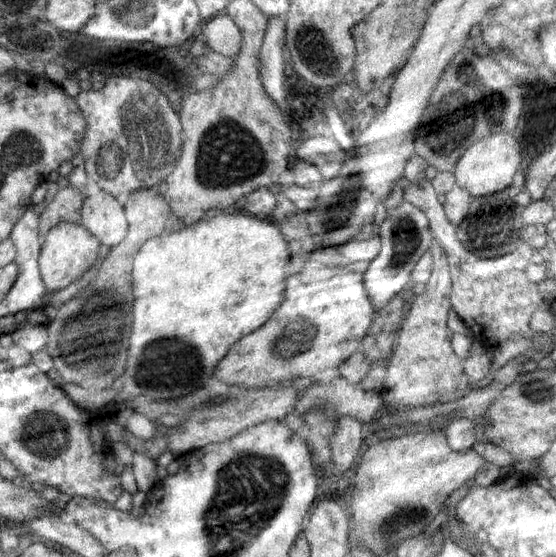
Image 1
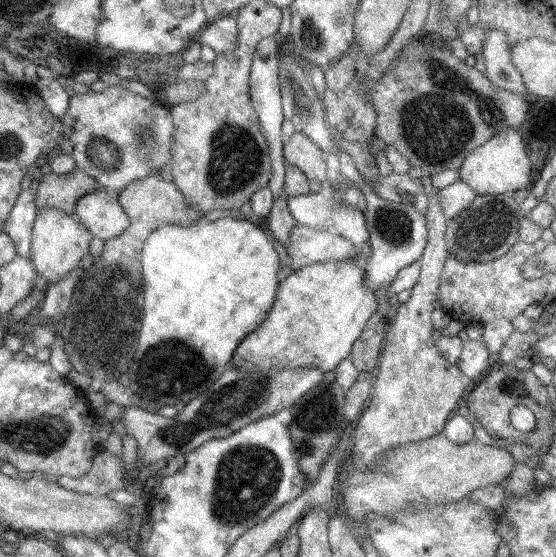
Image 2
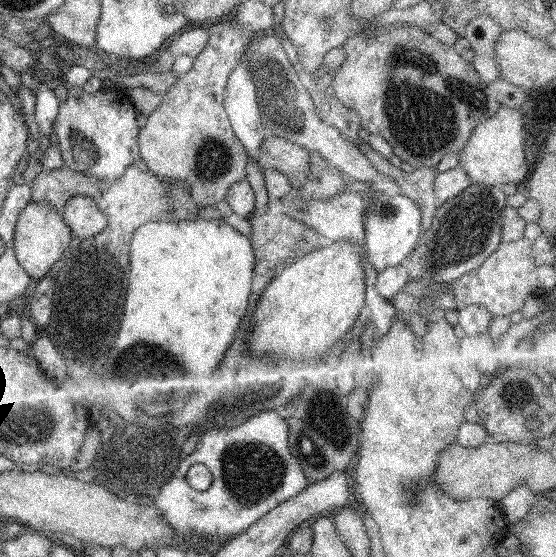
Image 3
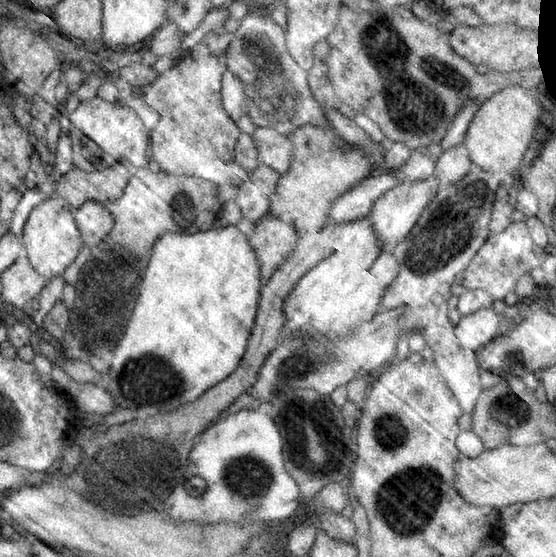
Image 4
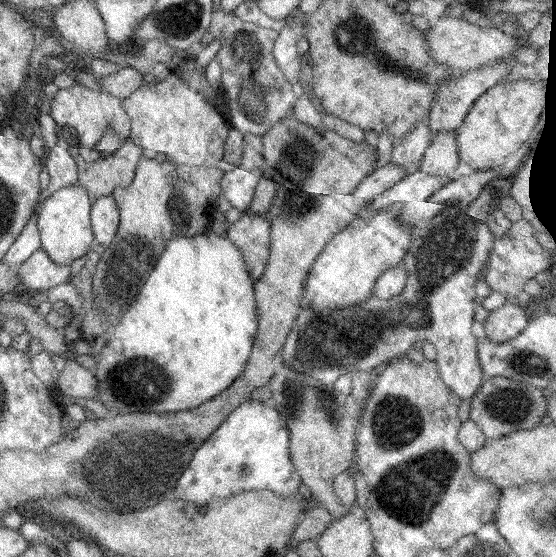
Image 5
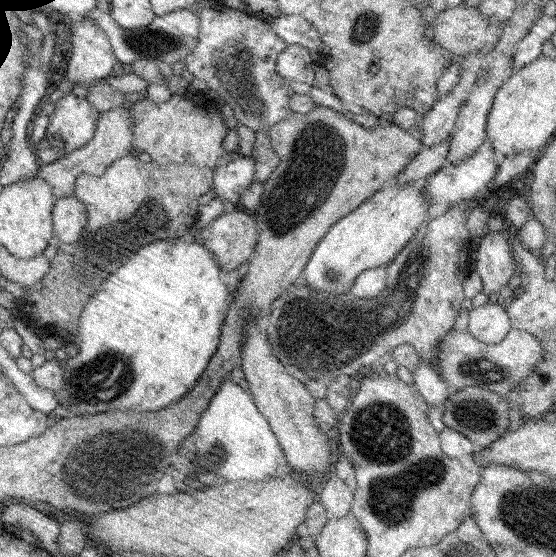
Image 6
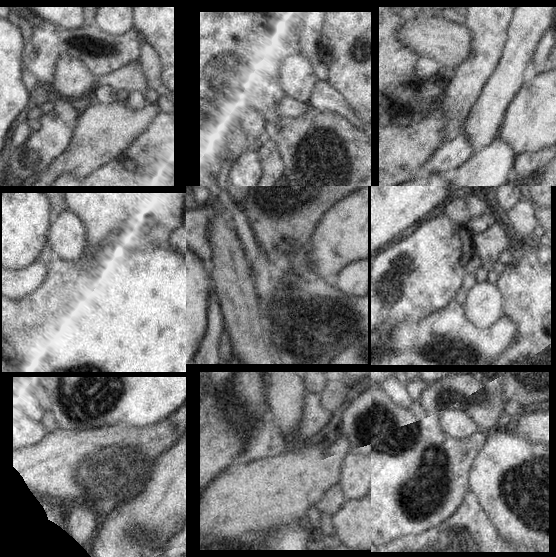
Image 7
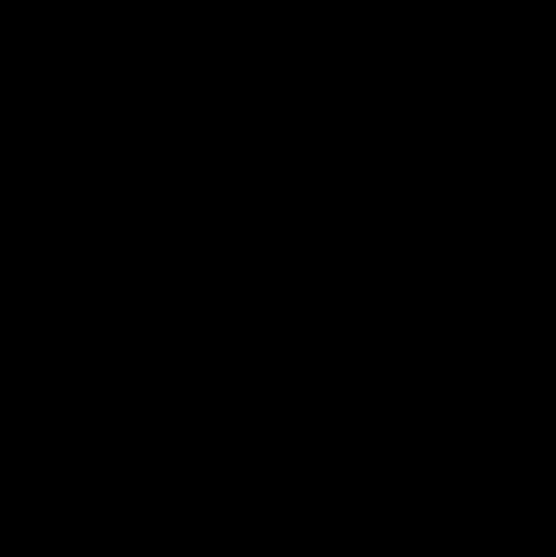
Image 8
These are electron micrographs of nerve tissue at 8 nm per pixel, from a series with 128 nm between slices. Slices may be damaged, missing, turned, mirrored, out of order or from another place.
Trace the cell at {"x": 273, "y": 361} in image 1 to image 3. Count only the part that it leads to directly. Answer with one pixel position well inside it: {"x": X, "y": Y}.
{"x": 310, "y": 305}

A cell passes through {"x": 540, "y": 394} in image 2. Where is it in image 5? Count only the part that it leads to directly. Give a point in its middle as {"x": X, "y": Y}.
{"x": 502, "y": 406}

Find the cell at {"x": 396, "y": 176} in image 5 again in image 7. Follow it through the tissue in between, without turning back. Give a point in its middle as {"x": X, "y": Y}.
{"x": 455, "y": 153}

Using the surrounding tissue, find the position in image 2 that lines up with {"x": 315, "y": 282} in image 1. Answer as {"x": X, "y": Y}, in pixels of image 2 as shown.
{"x": 312, "y": 289}

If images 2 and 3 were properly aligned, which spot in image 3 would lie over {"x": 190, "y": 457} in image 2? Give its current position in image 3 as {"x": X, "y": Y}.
{"x": 195, "y": 453}

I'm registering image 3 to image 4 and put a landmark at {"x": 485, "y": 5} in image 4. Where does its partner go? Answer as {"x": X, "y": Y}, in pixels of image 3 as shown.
{"x": 486, "y": 14}

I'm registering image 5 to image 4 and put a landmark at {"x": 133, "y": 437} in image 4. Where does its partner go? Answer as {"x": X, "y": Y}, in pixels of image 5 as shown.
{"x": 141, "y": 434}

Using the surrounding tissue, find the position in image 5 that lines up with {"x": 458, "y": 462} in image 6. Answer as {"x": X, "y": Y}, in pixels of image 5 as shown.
{"x": 472, "y": 458}

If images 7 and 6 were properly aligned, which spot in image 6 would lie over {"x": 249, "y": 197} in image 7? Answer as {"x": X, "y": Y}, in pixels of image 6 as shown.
{"x": 258, "y": 208}

